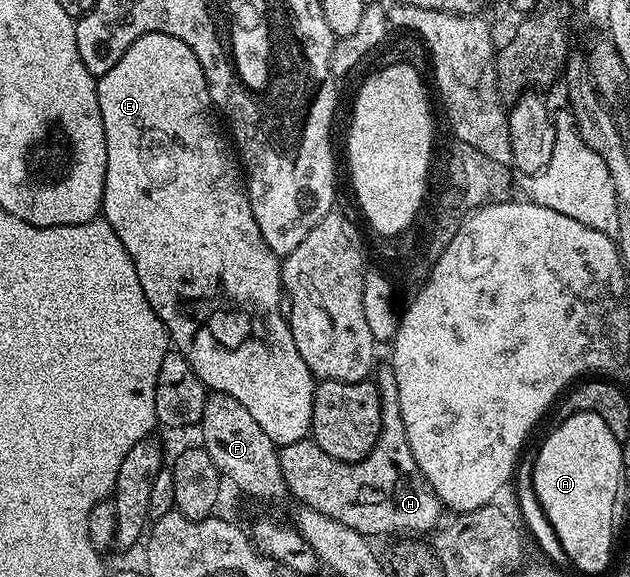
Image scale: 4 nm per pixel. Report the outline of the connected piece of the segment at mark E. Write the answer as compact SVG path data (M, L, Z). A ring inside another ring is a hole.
M153 32L141 36L109 68L109 72L98 75L95 83L97 104L101 108L101 120L105 128L105 148L107 149L107 171L105 172L105 188L103 189L102 217L117 232L121 244L125 244L125 252L133 260L133 268L137 268L137 280L141 280L141 288L145 288L145 296L157 312L157 316L165 324L168 339L174 349L181 355L191 370L207 387L208 391L228 394L233 400L241 400L245 404L249 416L261 424L261 432L269 436L276 447L288 446L300 442L311 432L311 417L313 416L313 396L317 379L311 369L301 360L301 352L297 352L297 344L293 344L293 332L290 321L285 317L283 279L281 277L281 258L274 254L265 244L261 236L261 228L257 228L257 220L253 216L251 201L247 195L244 175L241 173L241 162L225 133L224 127L215 123L211 93L205 80L205 72L189 44L185 40L177 40L177 36L169 36L161 32Z

